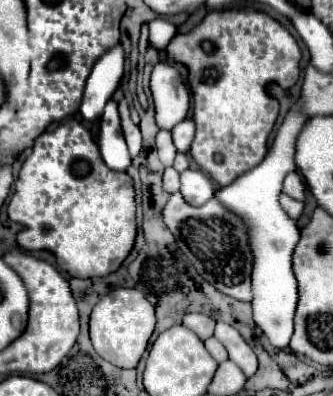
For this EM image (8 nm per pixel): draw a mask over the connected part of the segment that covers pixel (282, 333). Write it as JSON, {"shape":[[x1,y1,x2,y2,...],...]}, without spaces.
{"shape":[[296,107,290,109,284,123,280,125,274,145,268,151,266,159,238,177,228,187,216,191,216,199,244,219,250,233,250,245,254,253,254,269,252,269,252,307,254,321,270,339,270,343,278,349,286,349,294,332,294,315,298,301,298,284,292,273,292,253,296,247,296,223,282,211,278,203,278,195,282,191,284,177,296,169,294,165,294,145,296,137,306,123,308,117,300,115]]}

